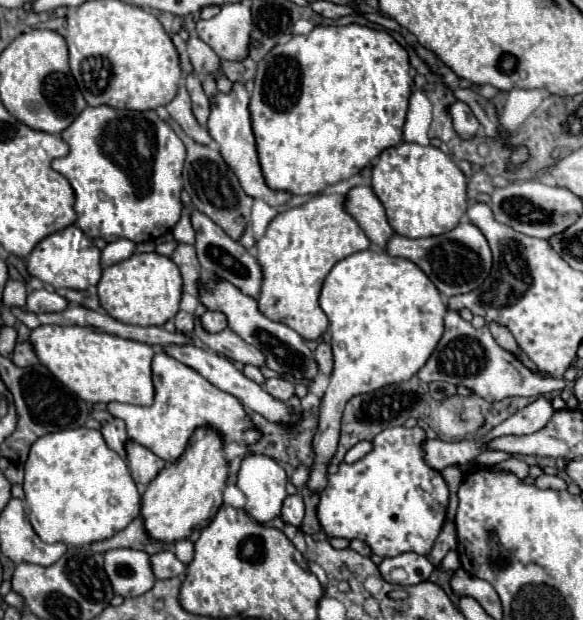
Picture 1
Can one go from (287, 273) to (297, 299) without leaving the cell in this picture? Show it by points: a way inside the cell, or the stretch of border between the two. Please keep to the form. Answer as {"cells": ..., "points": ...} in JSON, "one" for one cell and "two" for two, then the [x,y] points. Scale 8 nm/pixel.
{"cells":"one","points":[[281,276]]}

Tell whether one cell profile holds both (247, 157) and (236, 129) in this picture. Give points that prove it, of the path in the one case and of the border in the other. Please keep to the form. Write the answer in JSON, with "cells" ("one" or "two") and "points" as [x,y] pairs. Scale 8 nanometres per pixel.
{"cells":"one","points":[[233,144]]}

